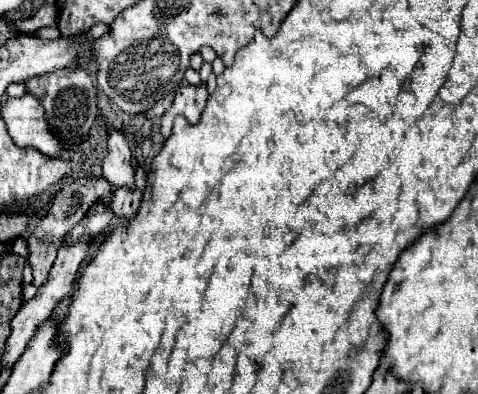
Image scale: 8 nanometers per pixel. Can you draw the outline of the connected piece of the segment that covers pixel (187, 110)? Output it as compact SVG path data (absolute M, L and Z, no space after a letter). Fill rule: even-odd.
M187 85L181 89L181 93L175 95L171 109L165 111L165 115L161 117L161 133L167 139L171 135L171 127L173 127L173 117L183 115L189 123L199 123L201 113L205 109L207 103L207 85Z

